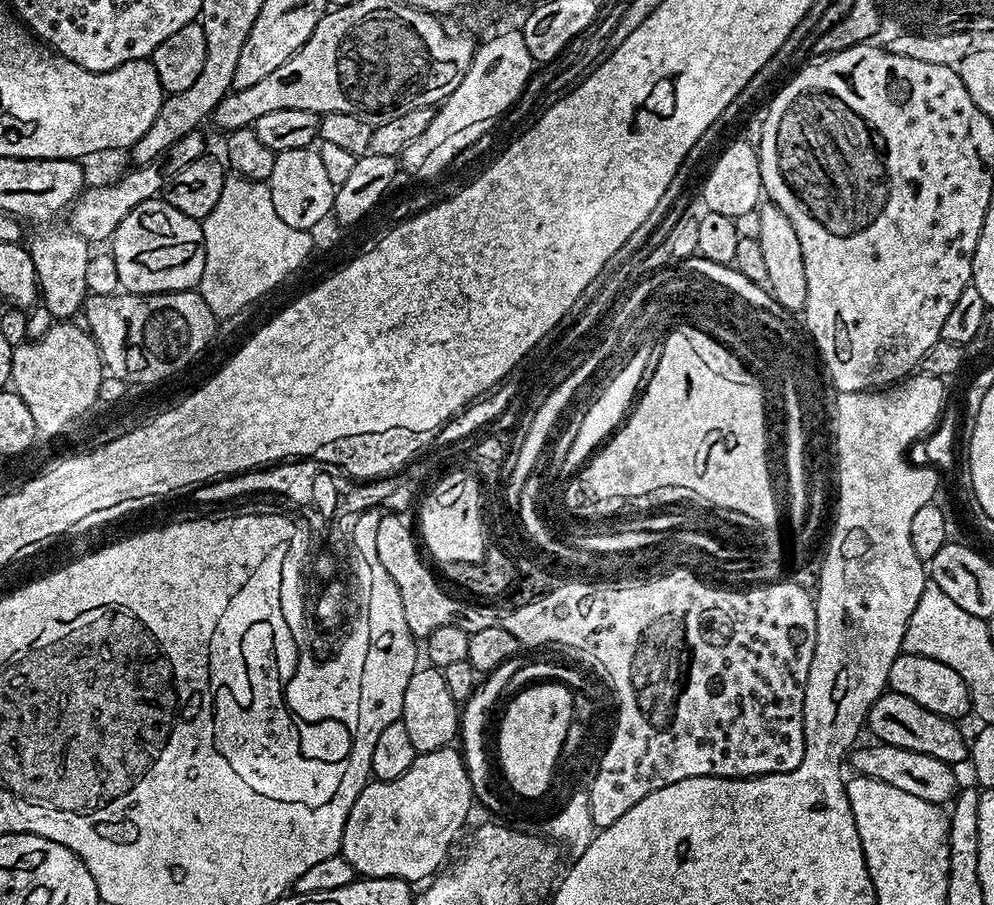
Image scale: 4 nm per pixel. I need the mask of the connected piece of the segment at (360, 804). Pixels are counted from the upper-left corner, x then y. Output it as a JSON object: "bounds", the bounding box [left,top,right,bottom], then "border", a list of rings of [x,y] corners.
{"bounds":[340,746,472,881],"border":[[[452,746],[421,752],[402,778],[373,779],[356,796],[346,818],[340,852],[364,878],[427,881],[441,871],[456,835],[472,812],[472,804],[463,755]]]}

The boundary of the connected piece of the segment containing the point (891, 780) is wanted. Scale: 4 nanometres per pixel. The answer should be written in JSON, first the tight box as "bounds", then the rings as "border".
{"bounds":[850,742,958,806],"border":[[[872,742],[872,745],[869,748],[859,748],[860,746],[853,747],[850,752],[850,760],[852,756],[852,772],[857,776],[869,776],[870,778],[874,778],[878,782],[886,782],[886,786],[895,786],[898,790],[906,790],[906,794],[915,794],[916,797],[922,798],[926,802],[930,802],[931,804],[938,804],[941,806],[947,805],[949,802],[956,799],[956,794],[958,791],[958,783],[956,784],[956,772],[957,769],[953,767],[951,764],[947,764],[946,762],[942,762],[938,758],[934,758],[930,754],[918,754],[918,750],[902,750],[902,746],[890,746],[889,744],[882,744],[879,742]]]}

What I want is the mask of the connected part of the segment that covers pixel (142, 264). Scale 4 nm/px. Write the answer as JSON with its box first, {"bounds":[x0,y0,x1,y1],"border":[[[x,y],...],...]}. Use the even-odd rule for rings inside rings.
{"bounds":[110,198,204,293],"border":[[[164,198],[142,202],[118,226],[110,241],[119,286],[125,293],[166,293],[195,289],[204,273],[204,230],[199,219],[188,217]]]}

